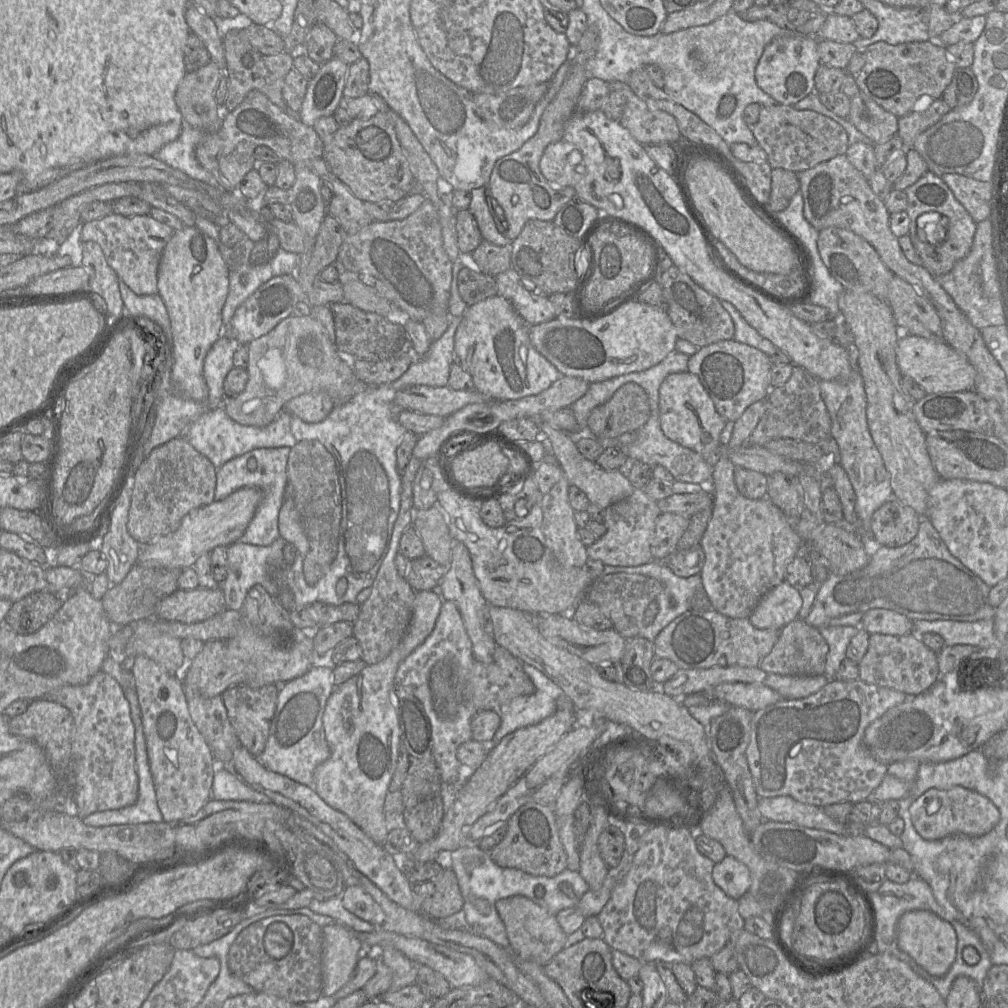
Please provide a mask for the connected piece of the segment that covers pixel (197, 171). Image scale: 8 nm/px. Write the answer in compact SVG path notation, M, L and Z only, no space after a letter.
M183 119L183 128L174 141L164 145L156 154L157 159L178 169L195 180L213 187L219 187L214 175L203 168L196 158L196 147L208 132L187 126Z

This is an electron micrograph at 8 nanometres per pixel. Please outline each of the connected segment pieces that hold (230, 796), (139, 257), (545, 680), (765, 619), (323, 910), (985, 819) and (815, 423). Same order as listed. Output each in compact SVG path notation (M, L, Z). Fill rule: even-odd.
M218 765L212 783L212 797L214 800L250 801L254 803L271 802L263 793L256 791L233 771Z
M112 213L104 218L83 224L82 242L97 242L108 264L135 294L152 295L158 293L158 266L162 252L174 234L174 229L150 215L125 217Z
M522 663L522 666L533 682L535 691L531 695L517 696L498 709L501 718L500 727L490 741L482 742L488 753L505 736L553 715L557 711L557 699L564 694L561 687L538 668L527 663Z
M783 581L759 600L748 620L758 629L781 630L798 618L802 602L799 590Z
M341 897L329 898L327 900L313 899L308 908L314 913L334 918L337 923L346 926L353 932L371 932L376 929L373 924L358 918L346 910Z
M961 786L947 790L931 788L914 799L909 807L911 822L925 840L939 840L950 835L982 836L999 822L998 808L987 797Z
M794 365L788 381L771 388L766 397L766 409L746 445L763 447L775 439L793 439L817 444L831 437L831 418L821 397L819 381L803 368Z

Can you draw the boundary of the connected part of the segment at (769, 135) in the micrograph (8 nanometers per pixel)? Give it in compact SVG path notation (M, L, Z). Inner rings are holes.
M782 104L761 106L758 121L750 127L758 145L766 152L772 169L798 173L844 155L849 148L845 129L831 118L812 110L796 110Z

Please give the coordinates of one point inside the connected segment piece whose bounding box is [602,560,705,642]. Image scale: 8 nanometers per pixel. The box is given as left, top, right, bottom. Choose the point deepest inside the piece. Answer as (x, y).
(674, 600)

